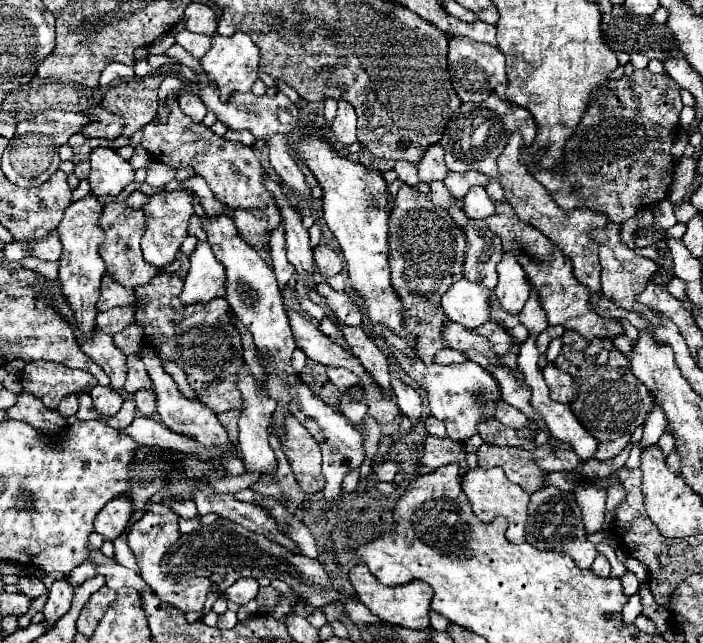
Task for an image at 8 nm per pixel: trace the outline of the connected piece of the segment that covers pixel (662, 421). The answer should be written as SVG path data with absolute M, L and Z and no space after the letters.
M654 400L652 410L650 410L646 422L644 422L644 434L642 434L642 438L638 440L640 450L644 450L644 448L650 446L650 444L656 444L658 438L664 434L664 426L666 426L666 416L664 416L662 408L658 408L658 402Z

